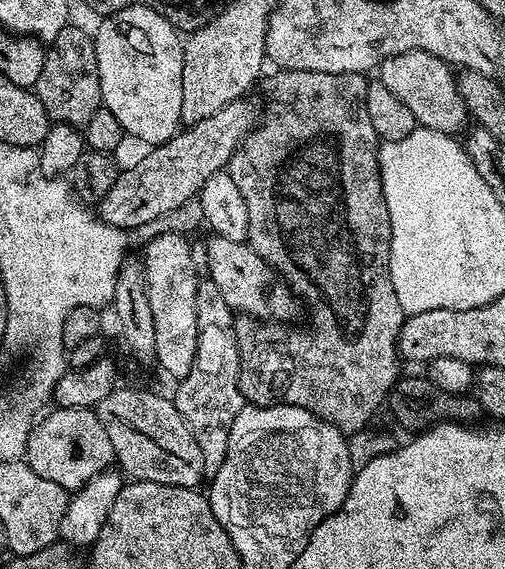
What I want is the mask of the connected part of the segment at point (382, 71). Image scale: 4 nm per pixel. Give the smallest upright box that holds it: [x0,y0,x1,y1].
[377,50,469,136]

